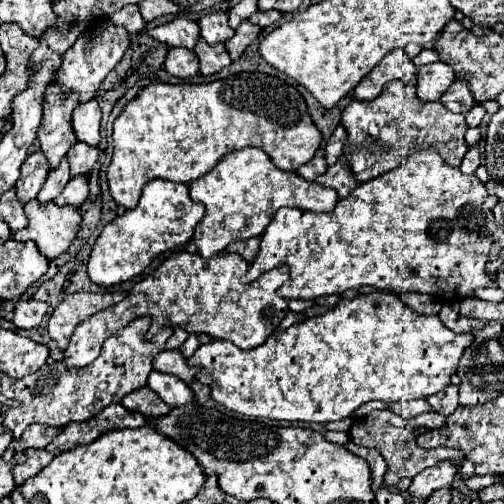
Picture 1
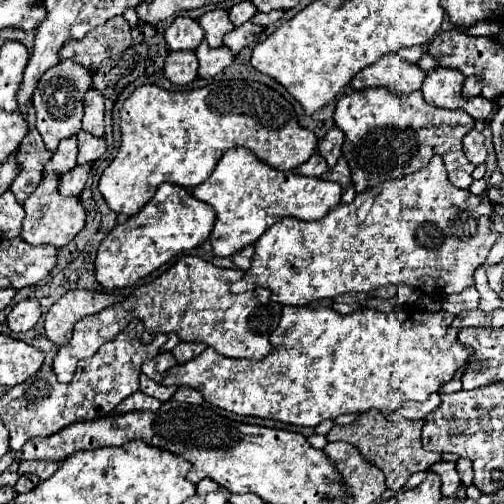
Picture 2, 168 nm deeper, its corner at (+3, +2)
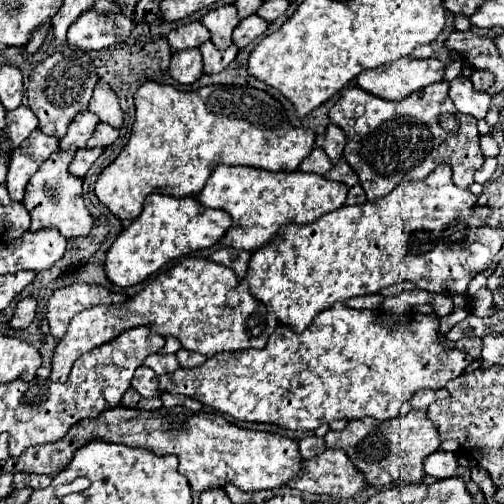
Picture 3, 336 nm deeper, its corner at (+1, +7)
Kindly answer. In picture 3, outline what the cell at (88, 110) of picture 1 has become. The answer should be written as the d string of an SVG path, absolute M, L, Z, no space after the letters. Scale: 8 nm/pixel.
M100 80L94 88L94 96L90 100L90 110L94 114L98 114L100 122L106 122L114 128L120 128L124 122L124 112L120 110L118 98L116 98L114 90L104 80Z

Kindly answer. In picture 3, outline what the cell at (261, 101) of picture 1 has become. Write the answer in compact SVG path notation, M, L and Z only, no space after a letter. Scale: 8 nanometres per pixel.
M146 82L136 96L136 122L118 158L96 180L96 198L118 218L136 220L148 194L196 196L218 164L294 172L314 148L314 130L290 126L278 100L246 86L204 86L192 92Z

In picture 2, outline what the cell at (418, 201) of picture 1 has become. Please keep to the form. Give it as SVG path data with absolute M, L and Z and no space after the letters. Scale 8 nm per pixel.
M436 155L424 169L358 193L352 203L340 203L318 221L300 221L294 217L276 221L256 241L256 253L248 273L258 285L268 287L274 301L282 305L306 305L340 293L372 291L376 287L402 283L416 287L424 295L444 299L446 295L460 293L474 285L474 271L484 263L498 237L498 233L492 231L490 217L492 205L488 197L484 195L482 199L482 195L474 195L470 189L456 189L446 175L442 157Z

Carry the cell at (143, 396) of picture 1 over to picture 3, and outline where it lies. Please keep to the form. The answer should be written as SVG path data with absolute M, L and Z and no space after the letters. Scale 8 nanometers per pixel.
M130 388L130 390L124 394L124 398L122 398L122 406L142 410L142 408L146 406L146 400L144 400L142 396L138 396L138 392L134 392L134 388Z

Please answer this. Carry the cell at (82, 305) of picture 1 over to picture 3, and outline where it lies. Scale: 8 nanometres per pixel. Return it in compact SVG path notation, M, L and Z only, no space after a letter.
M72 284L66 288L54 290L46 306L46 320L50 332L56 340L66 334L66 328L74 314L98 306L98 304L120 304L126 296L122 292L112 292L98 284Z

